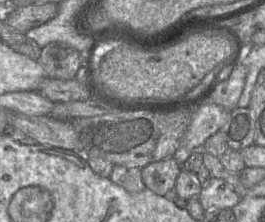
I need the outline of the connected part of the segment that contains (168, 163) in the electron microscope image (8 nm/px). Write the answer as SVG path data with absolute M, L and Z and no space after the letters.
M171 157L146 165L141 169L141 177L146 188L159 196L165 196L174 189L180 172L180 163Z

